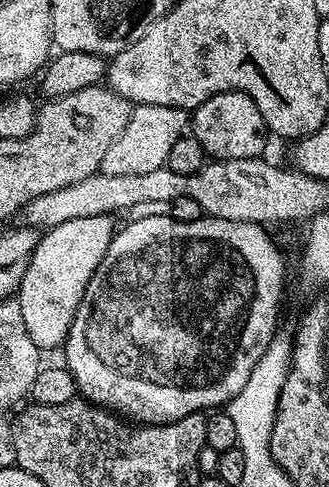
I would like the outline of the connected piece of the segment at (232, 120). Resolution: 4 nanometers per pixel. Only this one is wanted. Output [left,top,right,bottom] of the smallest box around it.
[190,91,266,160]

